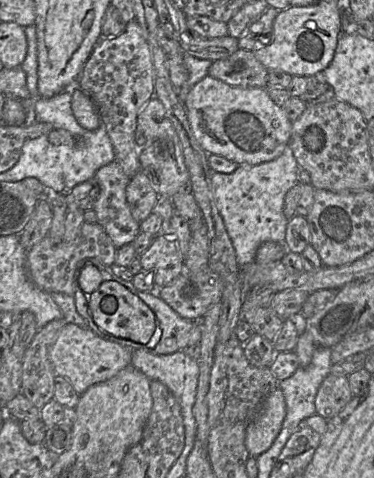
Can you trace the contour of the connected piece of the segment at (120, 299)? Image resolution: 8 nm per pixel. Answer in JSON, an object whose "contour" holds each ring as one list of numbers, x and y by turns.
{"contour":[[112,280,102,281,98,288,89,295,88,308,94,324,107,338,119,337,147,344,155,331,153,311,138,296]]}

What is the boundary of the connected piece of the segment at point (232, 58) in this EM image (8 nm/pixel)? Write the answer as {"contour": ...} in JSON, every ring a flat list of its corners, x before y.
{"contour":[[239,48,225,59,211,61,207,74,234,87,264,88,267,71,253,51]]}

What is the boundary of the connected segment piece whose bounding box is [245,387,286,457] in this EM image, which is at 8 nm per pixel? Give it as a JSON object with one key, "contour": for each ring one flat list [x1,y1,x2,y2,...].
{"contour":[[277,387,267,396,247,426,245,445,250,456,258,457,271,447,280,432,285,414,283,392]]}

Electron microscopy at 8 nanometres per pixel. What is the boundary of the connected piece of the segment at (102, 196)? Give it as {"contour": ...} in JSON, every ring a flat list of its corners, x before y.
{"contour":[[114,160,99,168,93,179,99,186,99,195,92,207,97,221,115,248,131,243,139,233,139,223,130,211,126,199,129,178]]}

